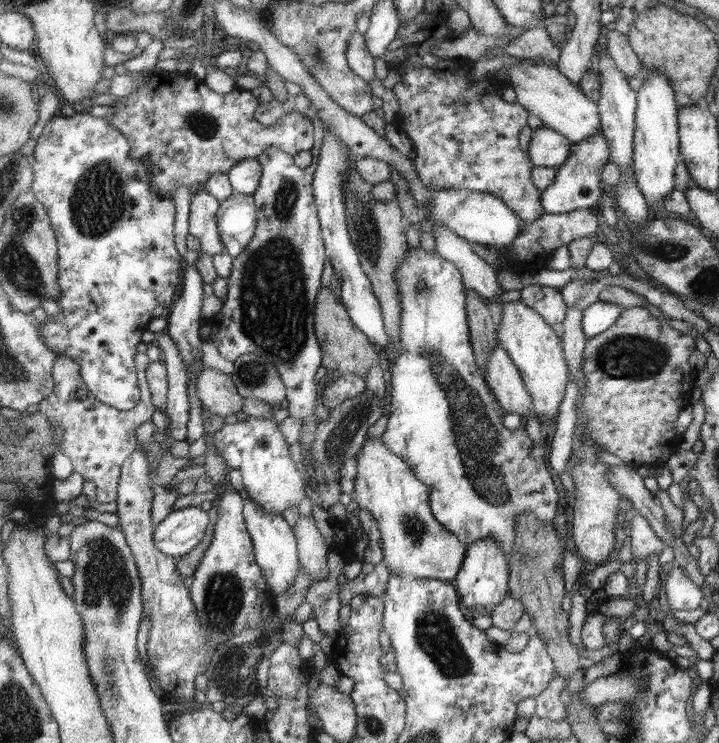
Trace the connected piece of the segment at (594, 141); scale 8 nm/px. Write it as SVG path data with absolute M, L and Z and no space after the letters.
M604 132L572 144L572 154L564 165L556 169L554 182L541 192L541 206L546 214L568 214L574 210L596 208L602 196L602 172L611 158L610 142Z

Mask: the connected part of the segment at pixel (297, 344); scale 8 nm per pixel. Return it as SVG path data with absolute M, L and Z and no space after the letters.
M303 93L296 96L289 95L286 102L280 102L273 96L269 102L258 106L256 114L266 122L266 126L274 125L282 117L292 112L300 112L314 127L314 146L310 149L313 161L306 168L298 167L293 161L293 155L282 149L270 147L264 150L257 158L261 164L261 177L258 190L254 192L253 199L257 206L257 231L256 236L249 243L245 253L233 260L232 273L228 278L226 300L222 303L220 311L212 315L209 321L212 326L209 339L218 345L218 351L224 358L234 362L238 357L246 354L257 354L268 362L273 362L285 383L288 395L289 416L300 418L302 427L297 443L301 444L303 464L314 463L316 460L312 454L313 442L317 436L318 420L314 418L314 406L318 398L318 388L314 382L314 376L318 368L322 366L322 350L316 340L314 329L314 311L317 294L319 293L320 276L324 268L324 244L322 244L321 222L318 219L317 204L314 201L313 178L318 166L318 156L322 143L324 143L325 126L310 100Z

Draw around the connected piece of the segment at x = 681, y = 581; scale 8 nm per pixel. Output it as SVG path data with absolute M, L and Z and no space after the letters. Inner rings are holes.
M675 566L666 578L666 598L671 610L696 610L700 606L700 584L696 586L686 573L683 568Z

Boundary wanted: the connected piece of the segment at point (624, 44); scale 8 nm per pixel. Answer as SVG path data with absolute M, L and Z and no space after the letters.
M605 29L607 48L609 56L614 59L617 69L628 77L636 77L639 74L641 60L637 57L635 50L631 47L627 35L620 31Z

